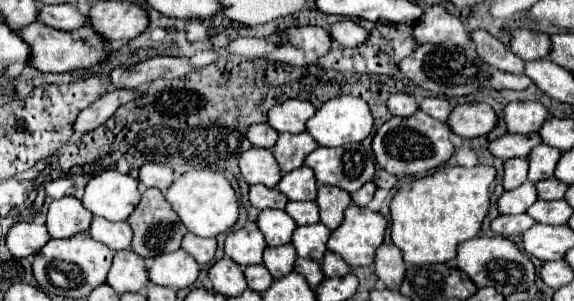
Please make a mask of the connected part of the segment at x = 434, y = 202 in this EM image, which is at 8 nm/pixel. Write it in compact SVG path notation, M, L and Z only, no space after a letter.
M439 167L435 173L419 177L409 189L399 189L391 201L391 241L403 251L409 265L449 263L455 259L459 243L477 237L489 209L489 185L495 169L475 167Z

